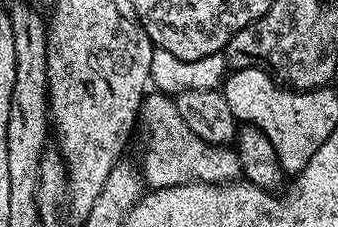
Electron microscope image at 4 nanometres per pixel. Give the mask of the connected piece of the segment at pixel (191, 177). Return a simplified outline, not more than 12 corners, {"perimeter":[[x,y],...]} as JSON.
{"perimeter":[[167,93],[143,99],[151,189],[228,184],[237,151],[192,134]]}

